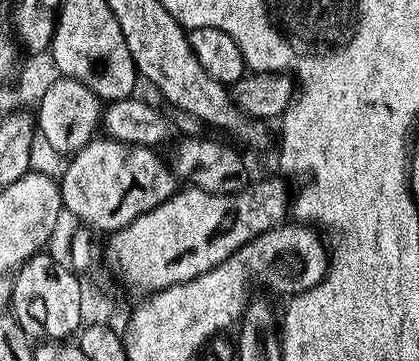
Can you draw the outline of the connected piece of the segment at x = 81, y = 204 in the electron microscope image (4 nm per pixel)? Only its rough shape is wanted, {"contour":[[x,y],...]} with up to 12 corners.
{"contour":[[95,136],[60,176],[62,207],[106,235],[179,188],[149,145]]}

